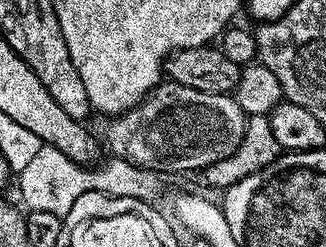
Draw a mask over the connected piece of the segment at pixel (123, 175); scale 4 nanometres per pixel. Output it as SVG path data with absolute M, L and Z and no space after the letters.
M44 145L39 148L33 161L26 166L24 171L17 175L19 195L28 203L26 206L30 210L53 213L60 217L67 215L69 209L73 209L77 197L94 191L113 197L133 197L143 203L154 204L156 202L155 198L163 191L164 176L160 172L139 167L127 159L111 157L108 160L108 163L84 165L65 157L61 149L53 149Z

